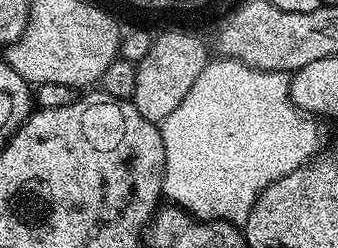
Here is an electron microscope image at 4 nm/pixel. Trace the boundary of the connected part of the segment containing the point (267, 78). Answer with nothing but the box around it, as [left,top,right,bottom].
[159,58,322,226]

